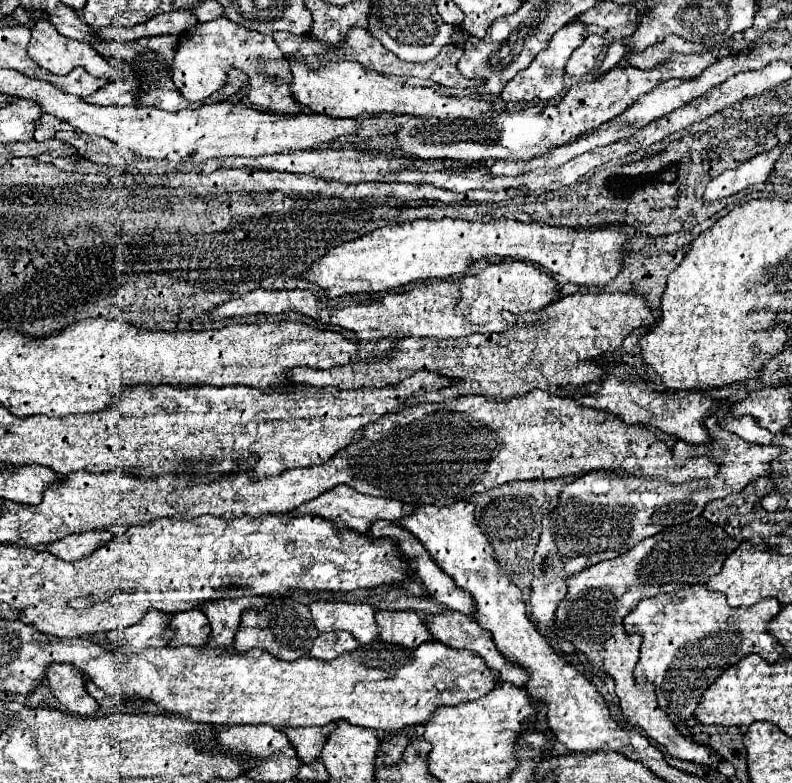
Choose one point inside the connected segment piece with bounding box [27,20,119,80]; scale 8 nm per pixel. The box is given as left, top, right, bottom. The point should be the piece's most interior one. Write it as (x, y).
(51, 50)

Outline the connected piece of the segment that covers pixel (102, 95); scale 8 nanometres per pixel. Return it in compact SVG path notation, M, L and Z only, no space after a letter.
M109 82L97 94L83 98L89 104L97 106L131 106L133 104L133 88L127 82Z

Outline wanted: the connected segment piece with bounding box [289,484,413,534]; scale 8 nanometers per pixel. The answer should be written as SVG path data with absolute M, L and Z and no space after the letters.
M335 486L327 492L323 492L321 496L317 496L315 500L309 500L305 504L301 504L299 508L291 510L289 514L291 516L305 516L305 514L313 514L313 516L319 516L319 518L325 518L329 522L335 524L335 528L341 532L341 530L355 530L359 534L367 534L369 532L369 526L375 522L375 520L389 520L389 522L397 522L399 518L405 518L413 512L413 506L411 504L405 504L405 502L399 502L399 500L393 500L393 498L383 498L375 496L367 496L367 494L361 494L357 490L353 490L351 486Z

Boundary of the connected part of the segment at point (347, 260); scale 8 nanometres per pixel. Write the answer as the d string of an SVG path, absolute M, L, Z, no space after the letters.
M413 220L383 226L363 238L349 240L327 250L325 256L301 276L327 292L389 292L417 280L465 276L483 258L517 258L539 264L567 282L579 286L603 286L623 266L623 246L629 236L619 230L573 230L553 228L541 222L467 222L467 220Z

